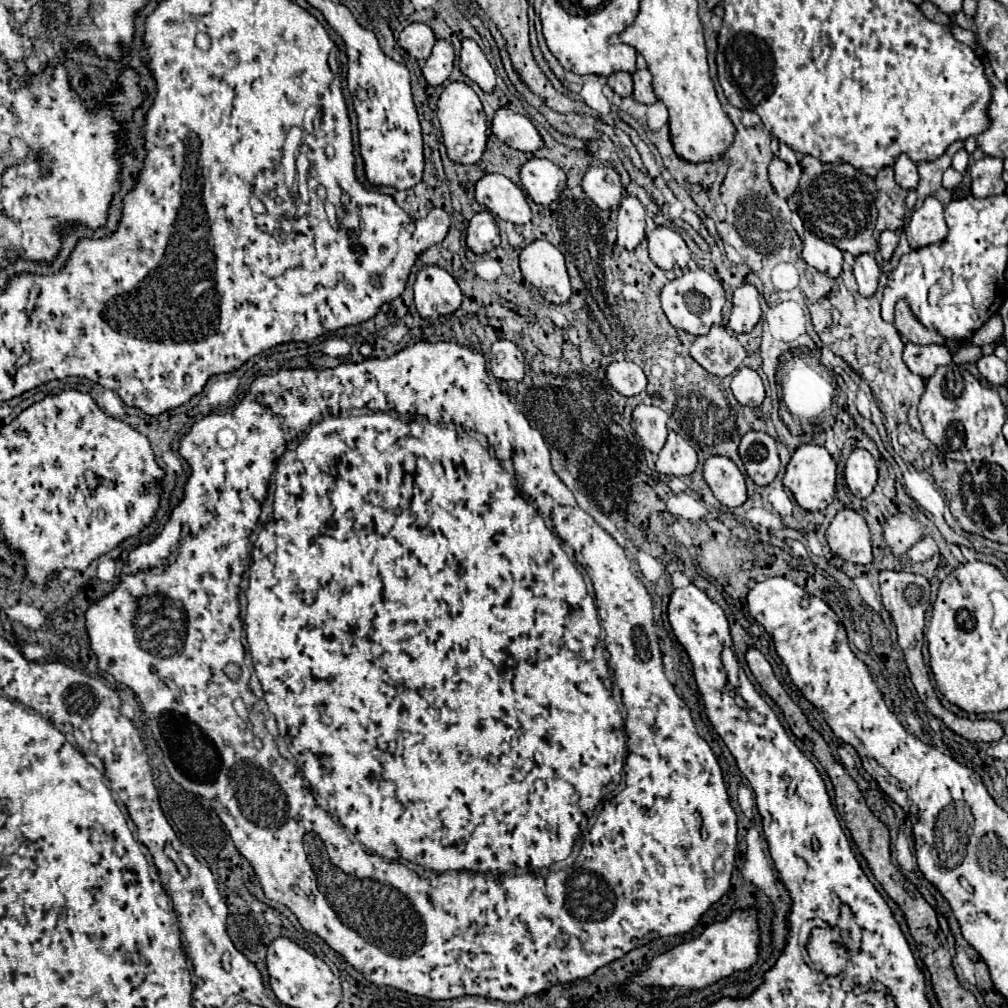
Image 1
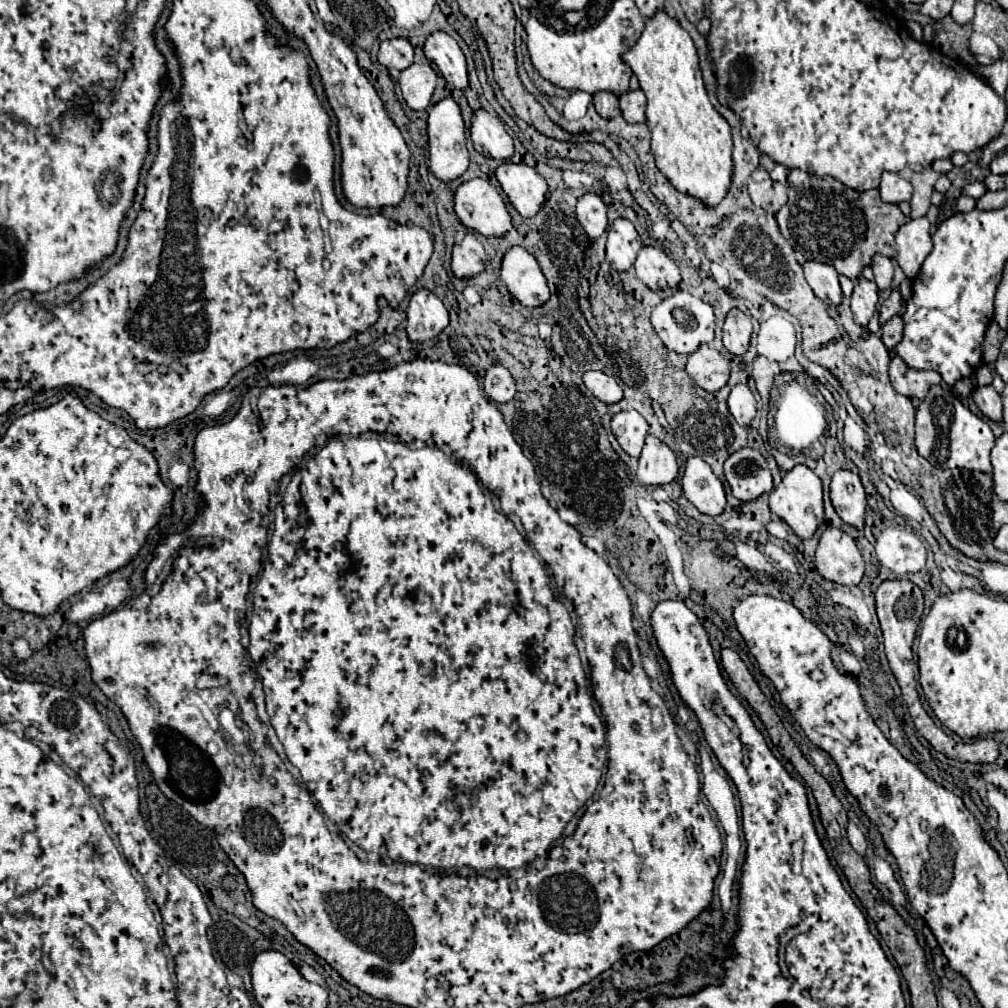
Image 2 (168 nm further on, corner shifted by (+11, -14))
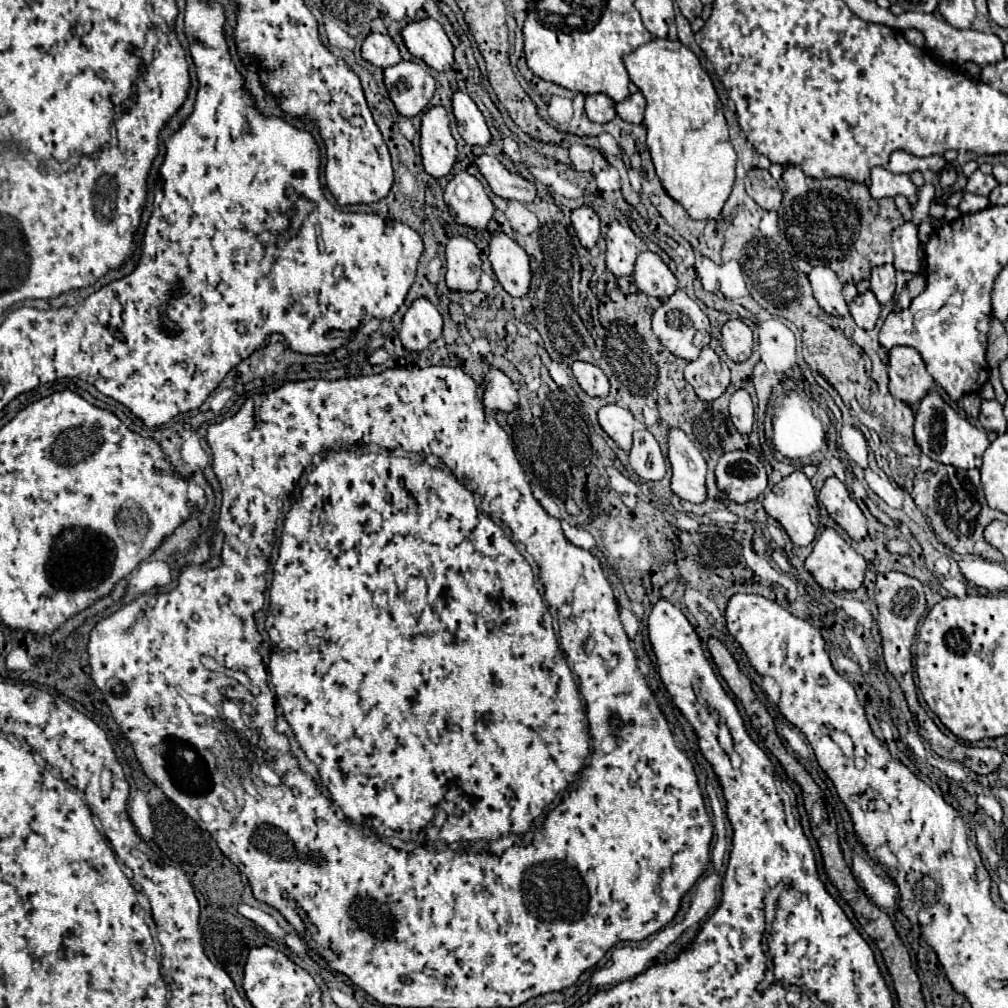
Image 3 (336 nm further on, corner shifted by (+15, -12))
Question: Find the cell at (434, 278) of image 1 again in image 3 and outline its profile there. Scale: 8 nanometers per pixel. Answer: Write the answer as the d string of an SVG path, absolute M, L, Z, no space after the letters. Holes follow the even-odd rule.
M418 298L406 310L400 332L402 346L410 352L422 352L442 336L442 316L432 302Z

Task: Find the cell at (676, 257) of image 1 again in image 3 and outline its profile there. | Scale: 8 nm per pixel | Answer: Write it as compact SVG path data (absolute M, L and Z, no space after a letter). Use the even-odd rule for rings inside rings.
M642 252L638 256L634 282L646 296L660 298L660 300L670 298L676 292L676 284L678 284L676 276L654 252Z

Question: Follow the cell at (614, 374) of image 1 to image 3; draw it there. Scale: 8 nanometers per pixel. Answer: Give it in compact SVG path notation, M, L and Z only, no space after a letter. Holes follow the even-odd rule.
M574 362L572 372L574 372L574 378L578 380L580 388L588 396L606 396L608 394L610 382L598 366L594 366L590 362Z

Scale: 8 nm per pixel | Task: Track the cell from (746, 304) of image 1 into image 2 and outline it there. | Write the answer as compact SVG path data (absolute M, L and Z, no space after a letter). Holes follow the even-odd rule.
M732 308L722 326L722 340L726 350L738 356L744 354L750 344L750 334L752 334L750 316L740 308Z

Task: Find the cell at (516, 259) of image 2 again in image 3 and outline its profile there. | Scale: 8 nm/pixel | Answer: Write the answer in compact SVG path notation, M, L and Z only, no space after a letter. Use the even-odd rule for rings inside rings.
M494 232L490 238L488 260L492 270L510 296L524 296L530 288L530 266L524 248L504 232Z

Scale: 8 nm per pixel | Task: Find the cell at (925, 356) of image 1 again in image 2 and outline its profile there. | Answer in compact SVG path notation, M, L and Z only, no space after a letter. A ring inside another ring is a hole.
M894 354L890 362L890 382L896 392L912 400L922 400L930 386L942 382L942 376L936 370L914 370L906 366L898 354Z

